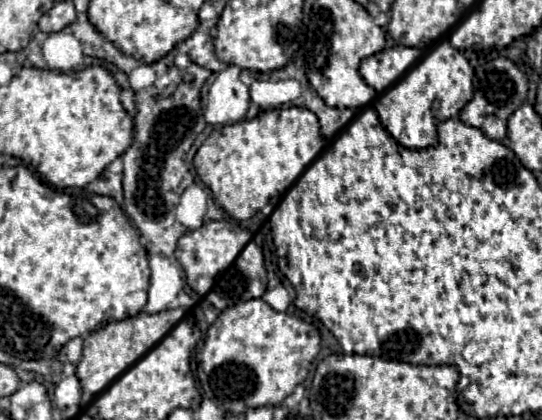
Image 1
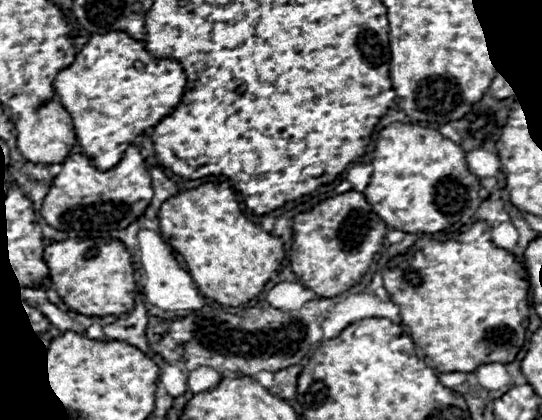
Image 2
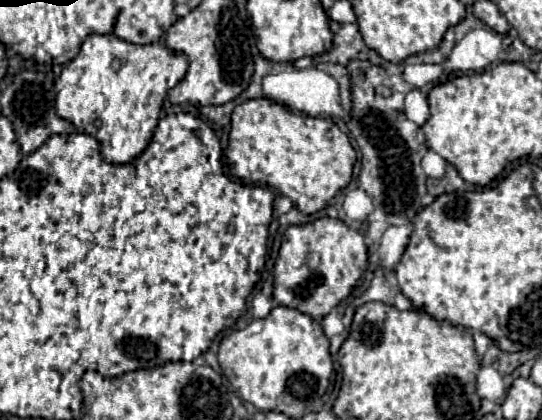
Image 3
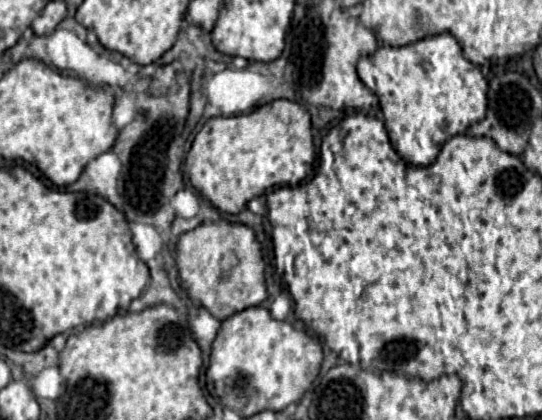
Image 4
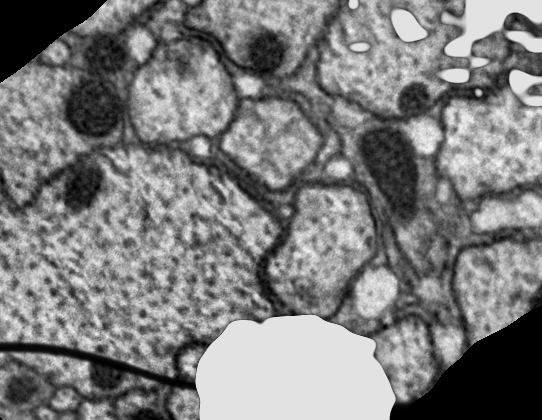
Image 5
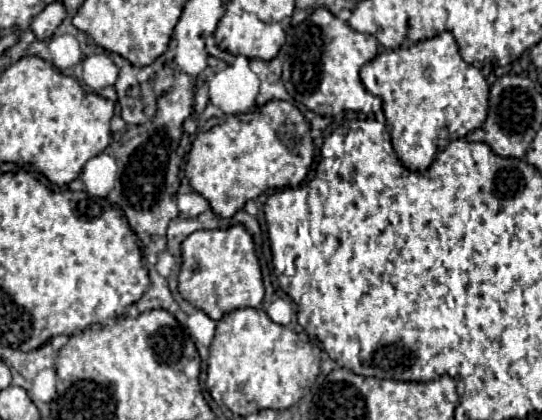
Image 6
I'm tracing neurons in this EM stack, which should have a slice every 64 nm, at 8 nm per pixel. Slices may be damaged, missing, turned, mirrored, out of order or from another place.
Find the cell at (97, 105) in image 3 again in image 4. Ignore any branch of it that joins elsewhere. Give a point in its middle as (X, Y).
(429, 93)

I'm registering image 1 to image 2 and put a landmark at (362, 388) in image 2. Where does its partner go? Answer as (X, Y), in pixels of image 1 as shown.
(84, 261)

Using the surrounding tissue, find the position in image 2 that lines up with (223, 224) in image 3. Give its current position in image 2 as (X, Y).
(273, 161)

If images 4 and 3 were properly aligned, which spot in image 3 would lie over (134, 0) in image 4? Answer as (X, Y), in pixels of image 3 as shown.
(407, 0)

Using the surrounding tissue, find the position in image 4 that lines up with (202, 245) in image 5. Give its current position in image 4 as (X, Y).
(338, 236)

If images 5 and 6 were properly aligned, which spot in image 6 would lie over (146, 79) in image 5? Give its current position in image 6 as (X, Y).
(278, 396)

